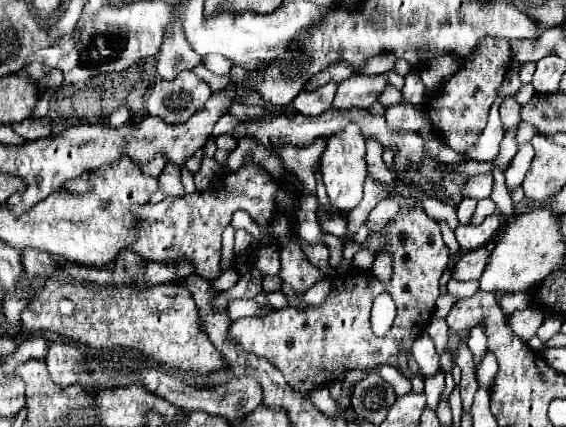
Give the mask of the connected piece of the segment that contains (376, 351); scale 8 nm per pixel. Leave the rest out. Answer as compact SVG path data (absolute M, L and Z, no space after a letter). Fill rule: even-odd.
M401 207L401 211L395 217L395 223L391 227L391 237L385 245L385 249L389 253L393 253L395 257L395 265L393 265L393 277L387 285L383 285L381 281L369 277L369 279L361 279L361 283L355 283L357 279L345 279L345 277L335 277L331 283L331 295L325 299L323 305L319 307L309 307L305 313L299 311L297 307L283 307L283 309L271 309L267 315L263 317L243 317L231 323L227 337L231 341L235 341L237 345L241 345L247 353L253 353L257 357L267 359L269 363L273 363L287 379L287 383L299 391L305 399L311 397L311 393L319 387L329 385L333 379L341 381L343 375L351 369L371 369L375 365L395 365L397 367L397 351L399 349L411 349L411 341L415 341L415 337L421 335L425 323L431 319L433 315L433 307L435 301L439 297L439 277L443 273L443 269L449 263L449 249L441 239L441 231L439 231L439 223L431 217L427 217L423 211L419 209L407 209ZM381 293L389 293L397 305L397 317L395 323L391 327L391 331L387 331L385 337L377 337L371 331L371 305L373 299Z

